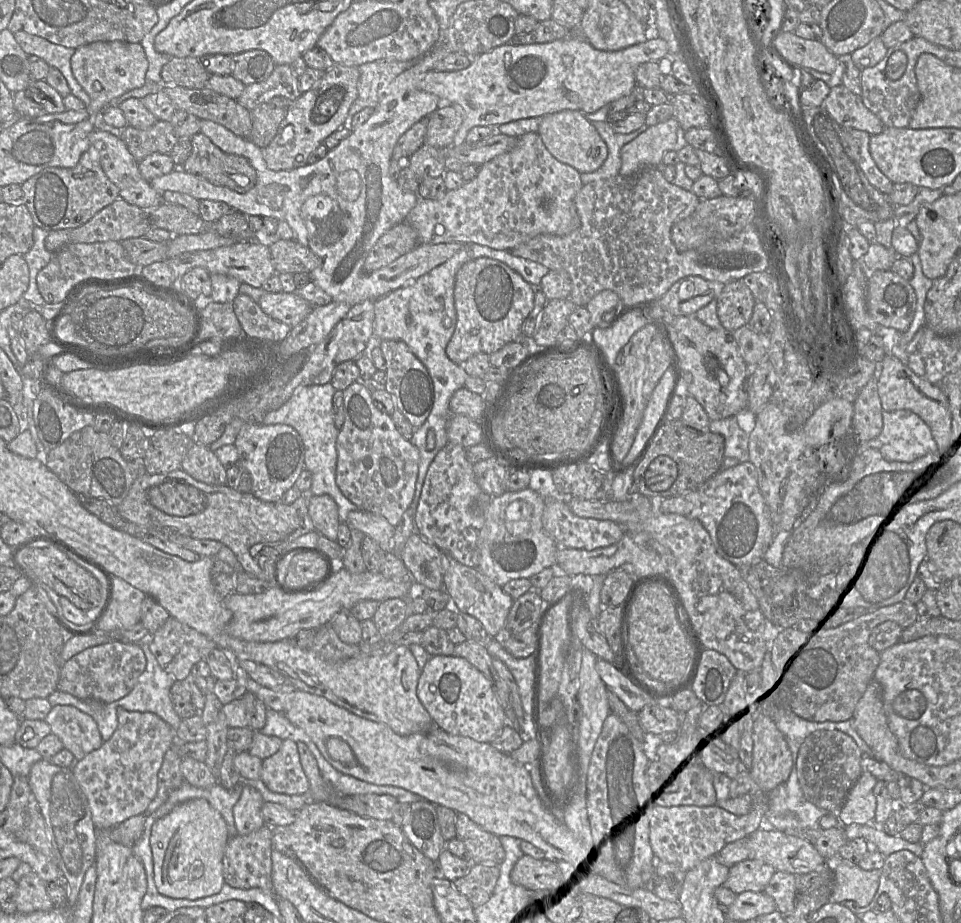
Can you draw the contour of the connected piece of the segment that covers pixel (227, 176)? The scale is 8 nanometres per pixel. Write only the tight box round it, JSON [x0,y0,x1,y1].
[181,132,258,194]

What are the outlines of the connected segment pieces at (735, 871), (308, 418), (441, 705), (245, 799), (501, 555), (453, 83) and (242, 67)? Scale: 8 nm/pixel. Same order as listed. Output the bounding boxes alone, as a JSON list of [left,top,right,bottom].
[[724,859,776,895],[262,382,358,523],[417,656,506,743],[233,785,266,835],[477,488,558,600],[418,34,667,146],[232,50,276,86]]

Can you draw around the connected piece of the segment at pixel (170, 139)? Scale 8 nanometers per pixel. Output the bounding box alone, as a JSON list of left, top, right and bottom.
[117,121,178,163]

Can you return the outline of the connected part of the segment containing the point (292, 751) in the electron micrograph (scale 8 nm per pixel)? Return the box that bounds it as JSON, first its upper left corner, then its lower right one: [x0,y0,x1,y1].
[261,740,309,795]

